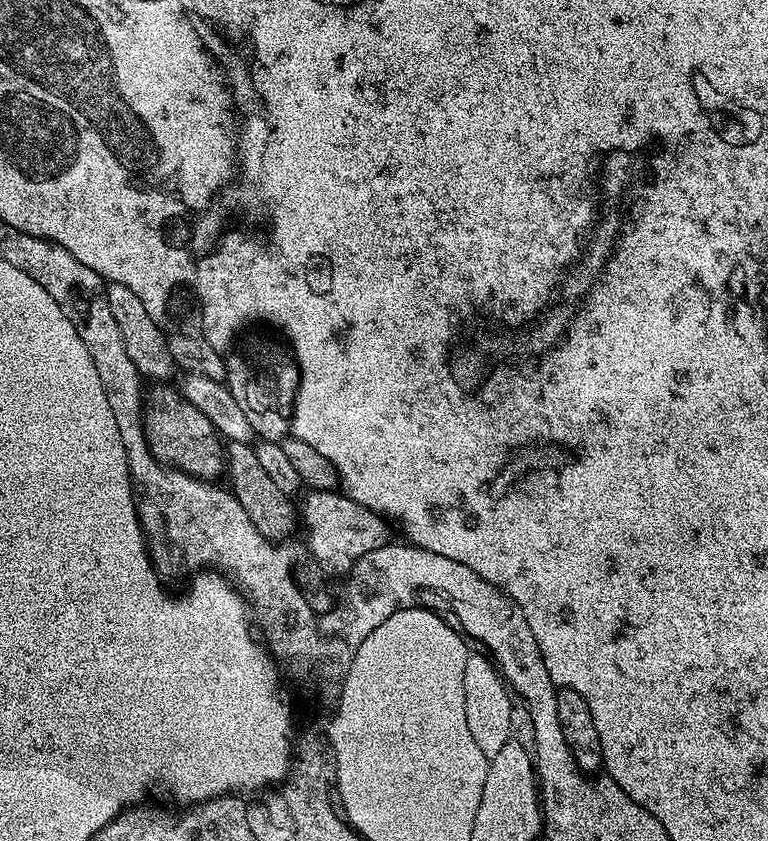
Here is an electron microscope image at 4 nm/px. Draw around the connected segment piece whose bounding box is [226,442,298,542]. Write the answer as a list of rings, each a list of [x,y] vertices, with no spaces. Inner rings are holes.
[[[231,442],[226,448],[226,480],[232,495],[238,498],[242,510],[250,517],[250,522],[258,526],[258,534],[262,534],[273,542],[287,540],[298,528],[298,508],[293,497],[278,490],[276,483],[262,470],[258,462],[258,454],[252,444]]]

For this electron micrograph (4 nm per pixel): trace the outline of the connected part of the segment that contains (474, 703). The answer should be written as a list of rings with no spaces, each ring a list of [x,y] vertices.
[[[448,624],[448,632],[452,632],[452,636],[460,640],[460,644],[464,644],[464,676],[460,676],[460,708],[464,708],[464,720],[468,720],[468,736],[472,736],[472,744],[482,746],[484,752],[500,754],[504,748],[514,746],[522,740],[521,733],[516,732],[516,718],[512,714],[515,692],[500,675],[500,669],[492,659],[491,647],[482,637],[457,624]]]

